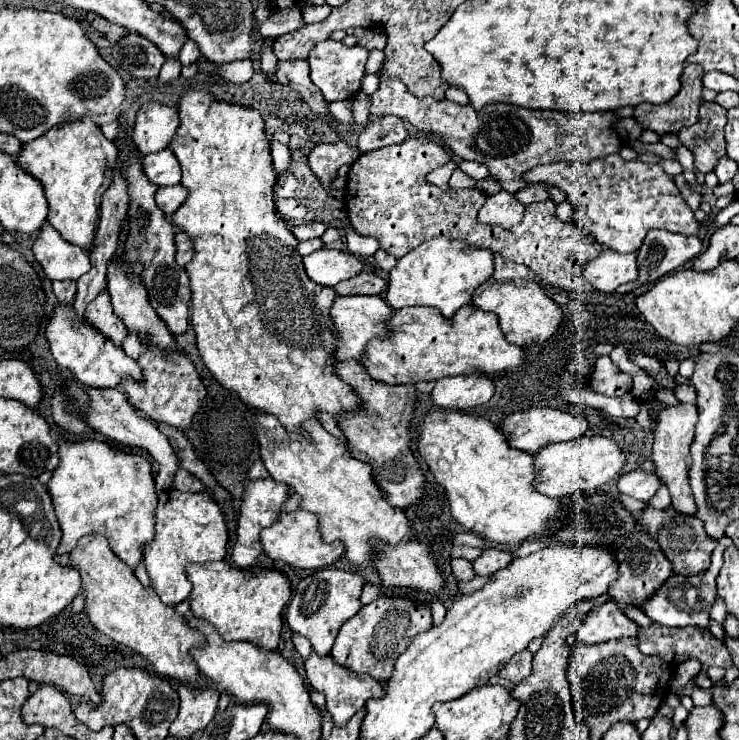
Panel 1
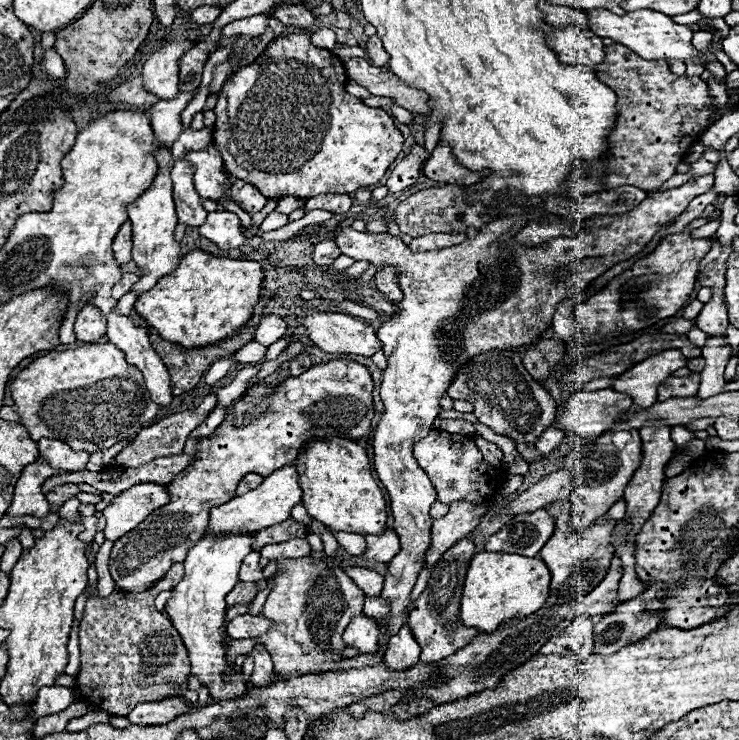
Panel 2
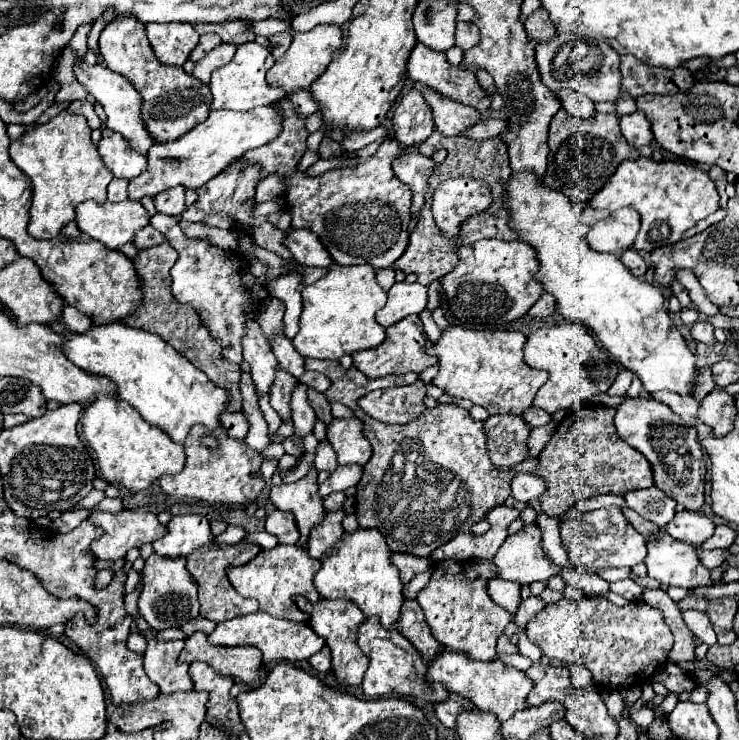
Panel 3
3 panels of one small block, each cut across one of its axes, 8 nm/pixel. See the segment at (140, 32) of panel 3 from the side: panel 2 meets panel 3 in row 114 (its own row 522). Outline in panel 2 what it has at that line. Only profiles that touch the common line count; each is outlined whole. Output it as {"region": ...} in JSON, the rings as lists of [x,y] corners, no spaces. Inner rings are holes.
{"region":[[[330,360],[330,362],[316,364],[304,374],[296,378],[288,378],[286,382],[274,388],[266,388],[260,384],[248,388],[248,392],[232,406],[226,420],[216,428],[216,432],[198,444],[194,464],[188,466],[182,474],[178,474],[168,484],[170,502],[154,510],[142,524],[138,524],[134,530],[126,532],[122,538],[114,542],[112,556],[110,556],[110,574],[116,586],[124,592],[142,592],[146,588],[152,588],[170,570],[172,564],[184,562],[188,550],[204,536],[210,508],[230,500],[242,476],[250,472],[270,476],[270,472],[286,464],[294,464],[296,456],[300,454],[300,448],[312,438],[340,436],[340,438],[356,440],[362,436],[368,436],[372,430],[372,418],[374,418],[372,388],[374,388],[374,382],[372,382],[370,370],[364,364],[358,364],[354,360]]]}

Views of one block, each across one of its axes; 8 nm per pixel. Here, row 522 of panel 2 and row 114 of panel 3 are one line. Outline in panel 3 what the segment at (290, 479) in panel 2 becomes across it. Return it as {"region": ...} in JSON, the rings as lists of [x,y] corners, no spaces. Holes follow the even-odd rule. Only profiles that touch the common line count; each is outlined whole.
{"region":[[[260,106],[248,112],[212,110],[210,116],[202,124],[196,124],[190,132],[186,132],[178,140],[160,142],[148,150],[148,156],[146,156],[148,168],[146,172],[142,172],[142,176],[136,176],[134,180],[130,180],[128,198],[140,202],[144,196],[154,198],[156,194],[174,186],[198,190],[210,178],[220,174],[230,162],[240,158],[246,150],[258,148],[274,140],[278,132],[282,132],[282,116],[278,114],[280,112],[274,106]]]}

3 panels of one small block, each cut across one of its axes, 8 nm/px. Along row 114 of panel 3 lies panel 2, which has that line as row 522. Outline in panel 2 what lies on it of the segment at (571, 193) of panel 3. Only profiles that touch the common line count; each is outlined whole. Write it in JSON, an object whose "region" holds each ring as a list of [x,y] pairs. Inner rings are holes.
{"region":[[[556,500],[550,502],[550,506],[544,506],[544,510],[554,516],[554,536],[544,544],[540,558],[546,562],[546,566],[552,572],[552,582],[550,582],[550,598],[546,606],[556,606],[556,604],[568,604],[574,602],[576,598],[592,592],[602,578],[606,576],[610,562],[614,558],[614,546],[612,546],[612,534],[614,534],[614,520],[604,520],[600,516],[590,528],[582,532],[574,532],[570,528],[570,502],[568,500]]]}

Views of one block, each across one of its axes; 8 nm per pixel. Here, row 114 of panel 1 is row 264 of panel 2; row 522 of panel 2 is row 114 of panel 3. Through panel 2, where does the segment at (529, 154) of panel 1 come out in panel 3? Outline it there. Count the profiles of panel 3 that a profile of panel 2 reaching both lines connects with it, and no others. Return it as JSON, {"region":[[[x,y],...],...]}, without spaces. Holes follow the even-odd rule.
{"region":[[[412,88],[396,106],[392,128],[396,134],[396,140],[402,146],[414,146],[422,144],[432,132],[434,132],[434,120],[432,110],[422,98],[422,94]]]}

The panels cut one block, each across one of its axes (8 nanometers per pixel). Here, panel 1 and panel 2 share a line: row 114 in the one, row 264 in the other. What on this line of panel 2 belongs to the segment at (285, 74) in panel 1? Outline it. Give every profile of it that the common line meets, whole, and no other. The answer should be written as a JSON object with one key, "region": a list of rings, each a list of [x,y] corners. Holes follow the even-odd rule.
{"region":[[[330,238],[330,240],[320,242],[320,244],[314,248],[312,260],[314,260],[314,264],[318,264],[318,266],[330,266],[330,264],[334,264],[334,260],[336,260],[340,254],[342,254],[342,252],[340,252],[340,248],[336,246],[335,238]]]}

